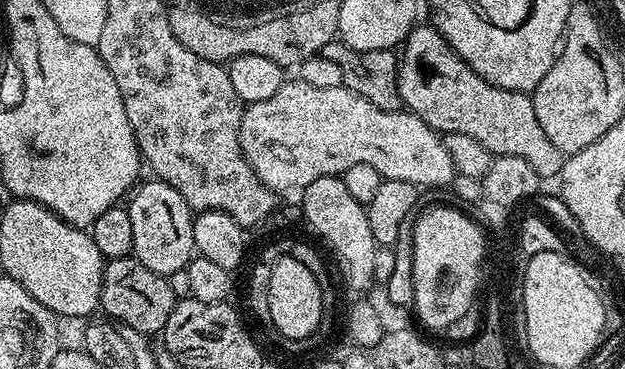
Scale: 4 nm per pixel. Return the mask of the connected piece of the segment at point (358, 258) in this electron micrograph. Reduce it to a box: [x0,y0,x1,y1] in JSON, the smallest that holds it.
[302,176,377,289]

